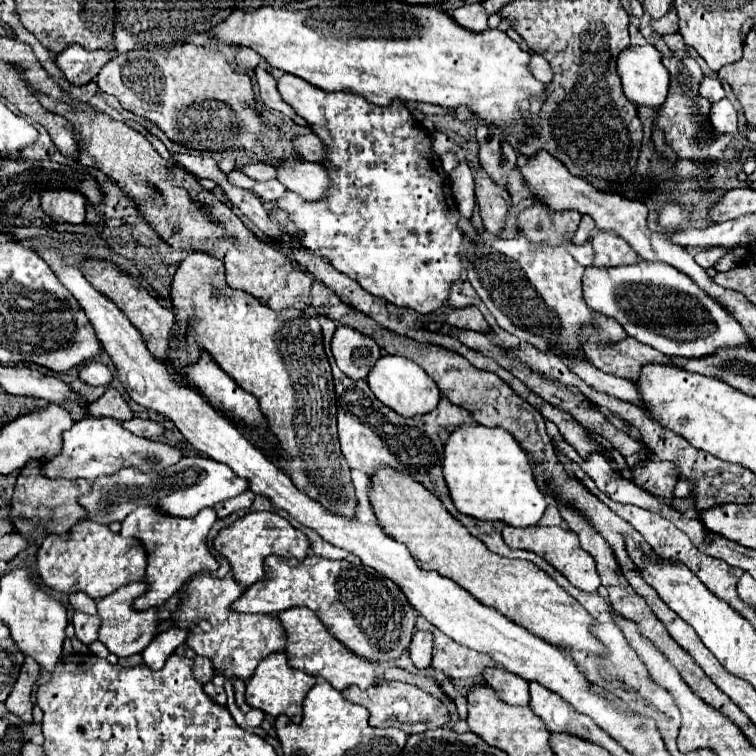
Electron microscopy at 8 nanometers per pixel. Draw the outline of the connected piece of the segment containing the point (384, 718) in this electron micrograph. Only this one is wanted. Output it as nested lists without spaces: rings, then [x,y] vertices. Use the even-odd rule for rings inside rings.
[[[382,680],[368,690],[360,690],[358,686],[350,686],[344,690],[344,696],[350,702],[364,706],[370,712],[370,726],[378,726],[378,728],[396,726],[396,728],[404,730],[406,734],[418,734],[418,732],[442,728],[450,720],[450,712],[440,698],[428,694],[426,690],[422,690],[418,686],[404,684],[404,682]]]

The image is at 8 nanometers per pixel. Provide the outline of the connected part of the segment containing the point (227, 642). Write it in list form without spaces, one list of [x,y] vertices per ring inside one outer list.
[[[198,574],[190,580],[184,604],[174,612],[176,626],[188,628],[190,636],[186,644],[200,656],[206,656],[214,662],[214,668],[220,670],[226,678],[242,678],[248,680],[258,662],[272,654],[286,648],[286,634],[280,626],[278,616],[266,614],[240,614],[232,610],[232,602],[244,594],[244,588],[234,578],[214,578],[210,574]]]

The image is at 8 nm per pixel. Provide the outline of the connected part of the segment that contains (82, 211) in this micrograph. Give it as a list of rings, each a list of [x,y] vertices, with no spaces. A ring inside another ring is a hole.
[[[46,190],[42,194],[42,210],[58,224],[82,224],[86,216],[86,202],[80,198],[80,194]]]

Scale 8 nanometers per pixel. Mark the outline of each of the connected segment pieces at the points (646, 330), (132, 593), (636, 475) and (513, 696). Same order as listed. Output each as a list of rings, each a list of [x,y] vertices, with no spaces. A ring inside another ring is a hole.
[[[640,260],[636,266],[616,266],[616,268],[586,268],[584,272],[584,300],[592,310],[600,310],[602,314],[608,314],[610,318],[616,318],[628,336],[636,338],[638,342],[644,342],[648,346],[654,346],[656,350],[668,354],[668,356],[680,356],[680,358],[700,358],[702,354],[710,354],[718,346],[748,346],[748,338],[744,338],[744,330],[740,330],[740,324],[724,312],[724,308],[718,306],[718,302],[712,302],[704,290],[700,290],[690,278],[684,278],[674,266],[662,264],[662,262],[644,262]]]
[[[130,582],[126,586],[120,586],[116,592],[104,596],[98,600],[98,614],[102,618],[102,626],[100,626],[100,642],[114,652],[116,656],[132,656],[142,652],[156,636],[160,618],[158,612],[160,608],[148,608],[148,610],[136,610],[134,608],[134,600],[144,594],[148,590],[148,584],[142,582]]]
[[[648,460],[646,464],[632,470],[632,478],[646,492],[670,500],[674,498],[674,484],[678,482],[680,474],[676,470],[676,464],[668,460]]]
[[[486,668],[484,670],[484,680],[508,704],[524,706],[524,704],[530,702],[528,682],[524,678],[520,678],[518,674],[512,674],[512,672],[504,670],[504,668]]]

